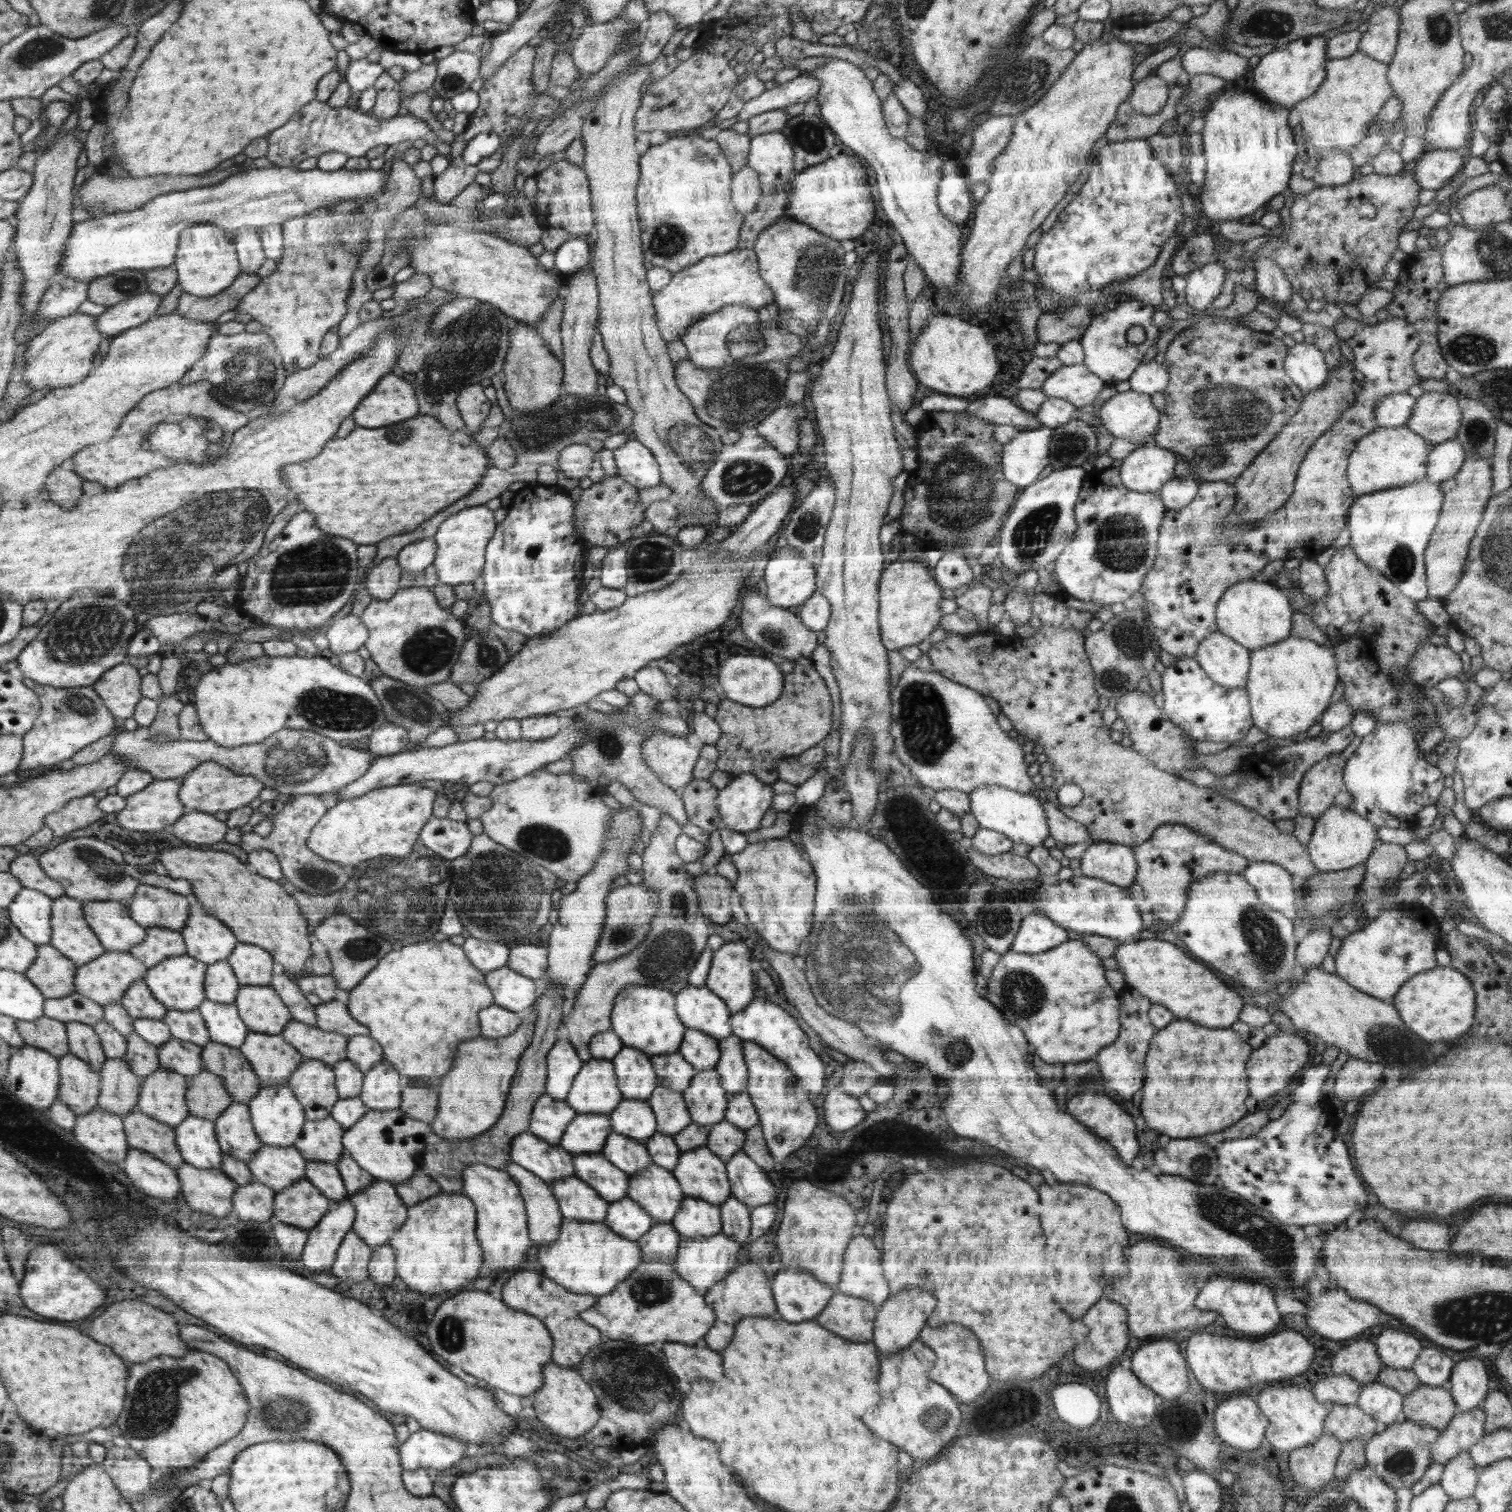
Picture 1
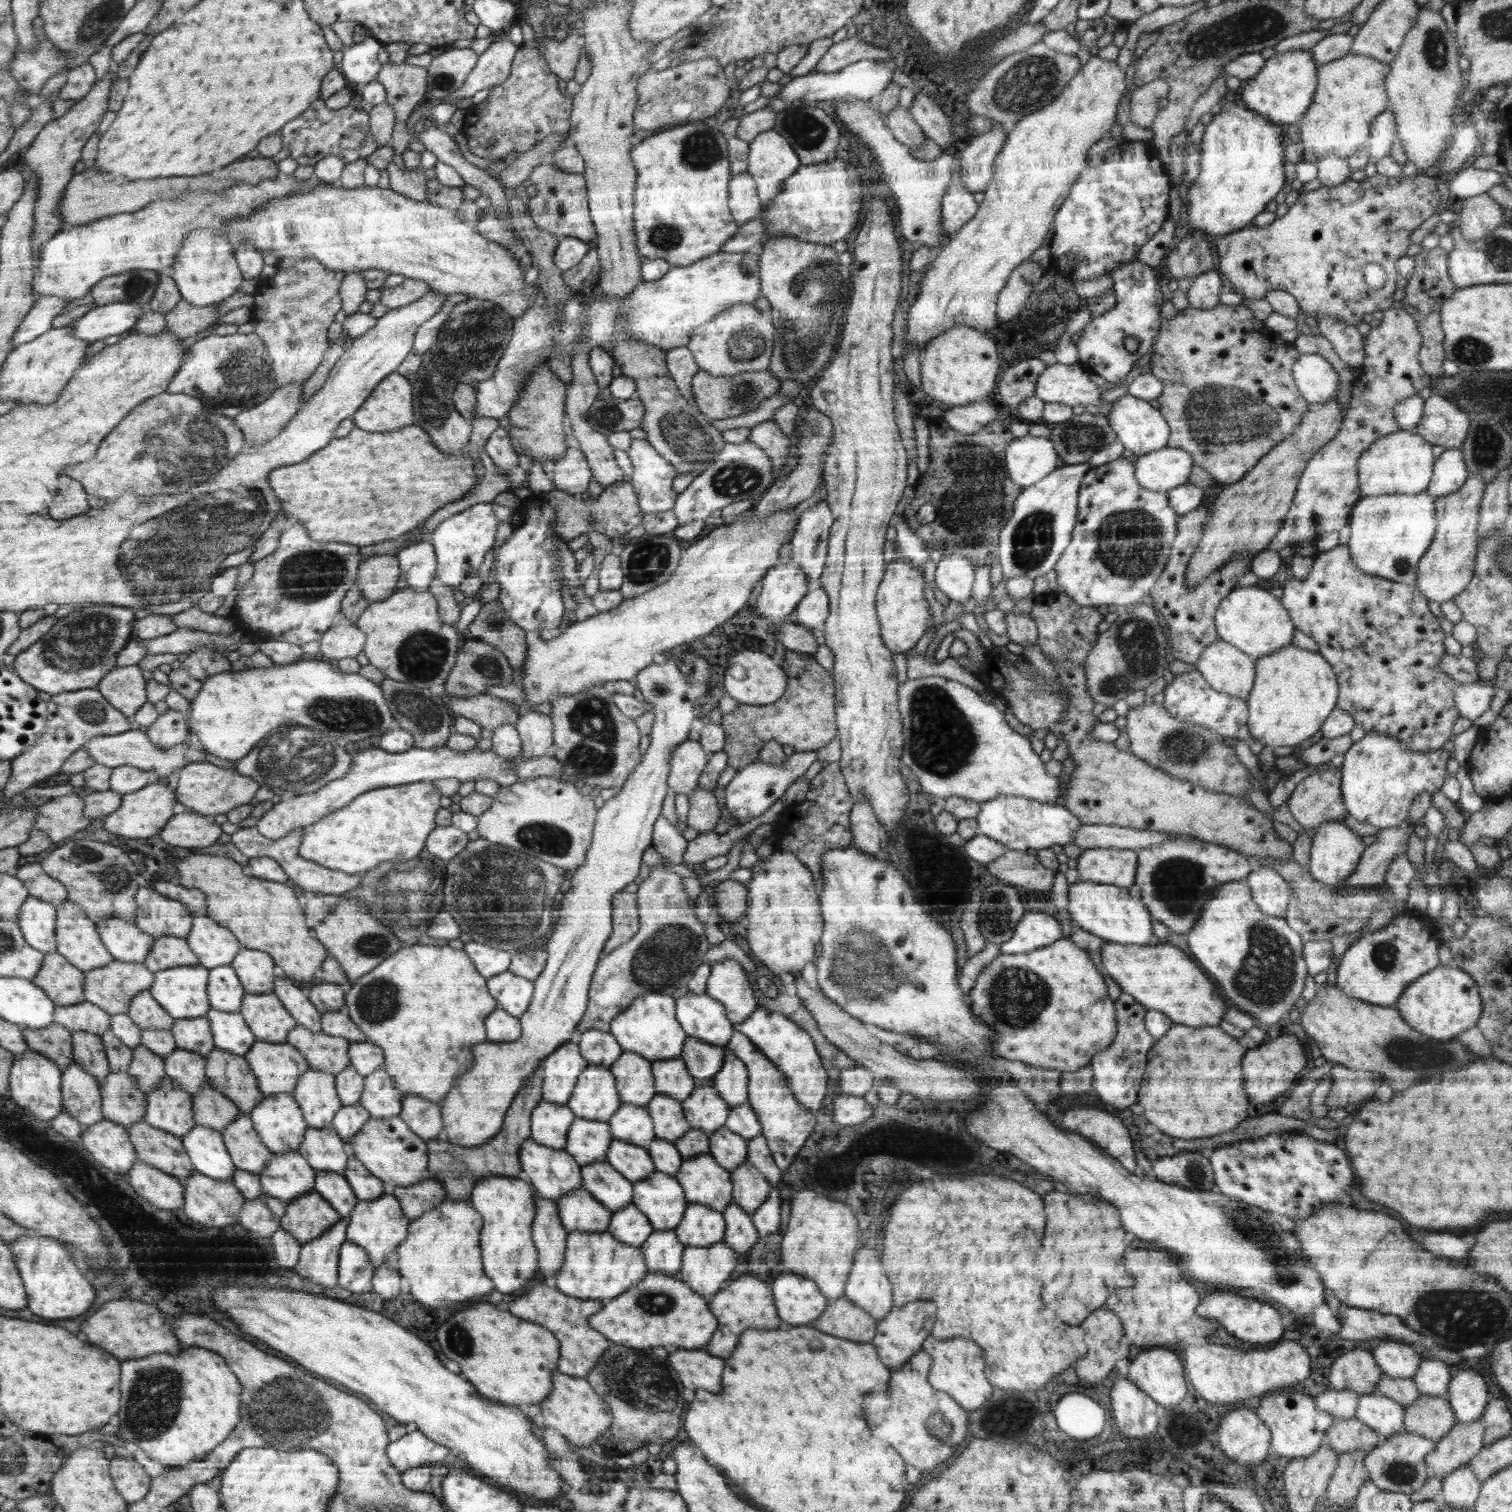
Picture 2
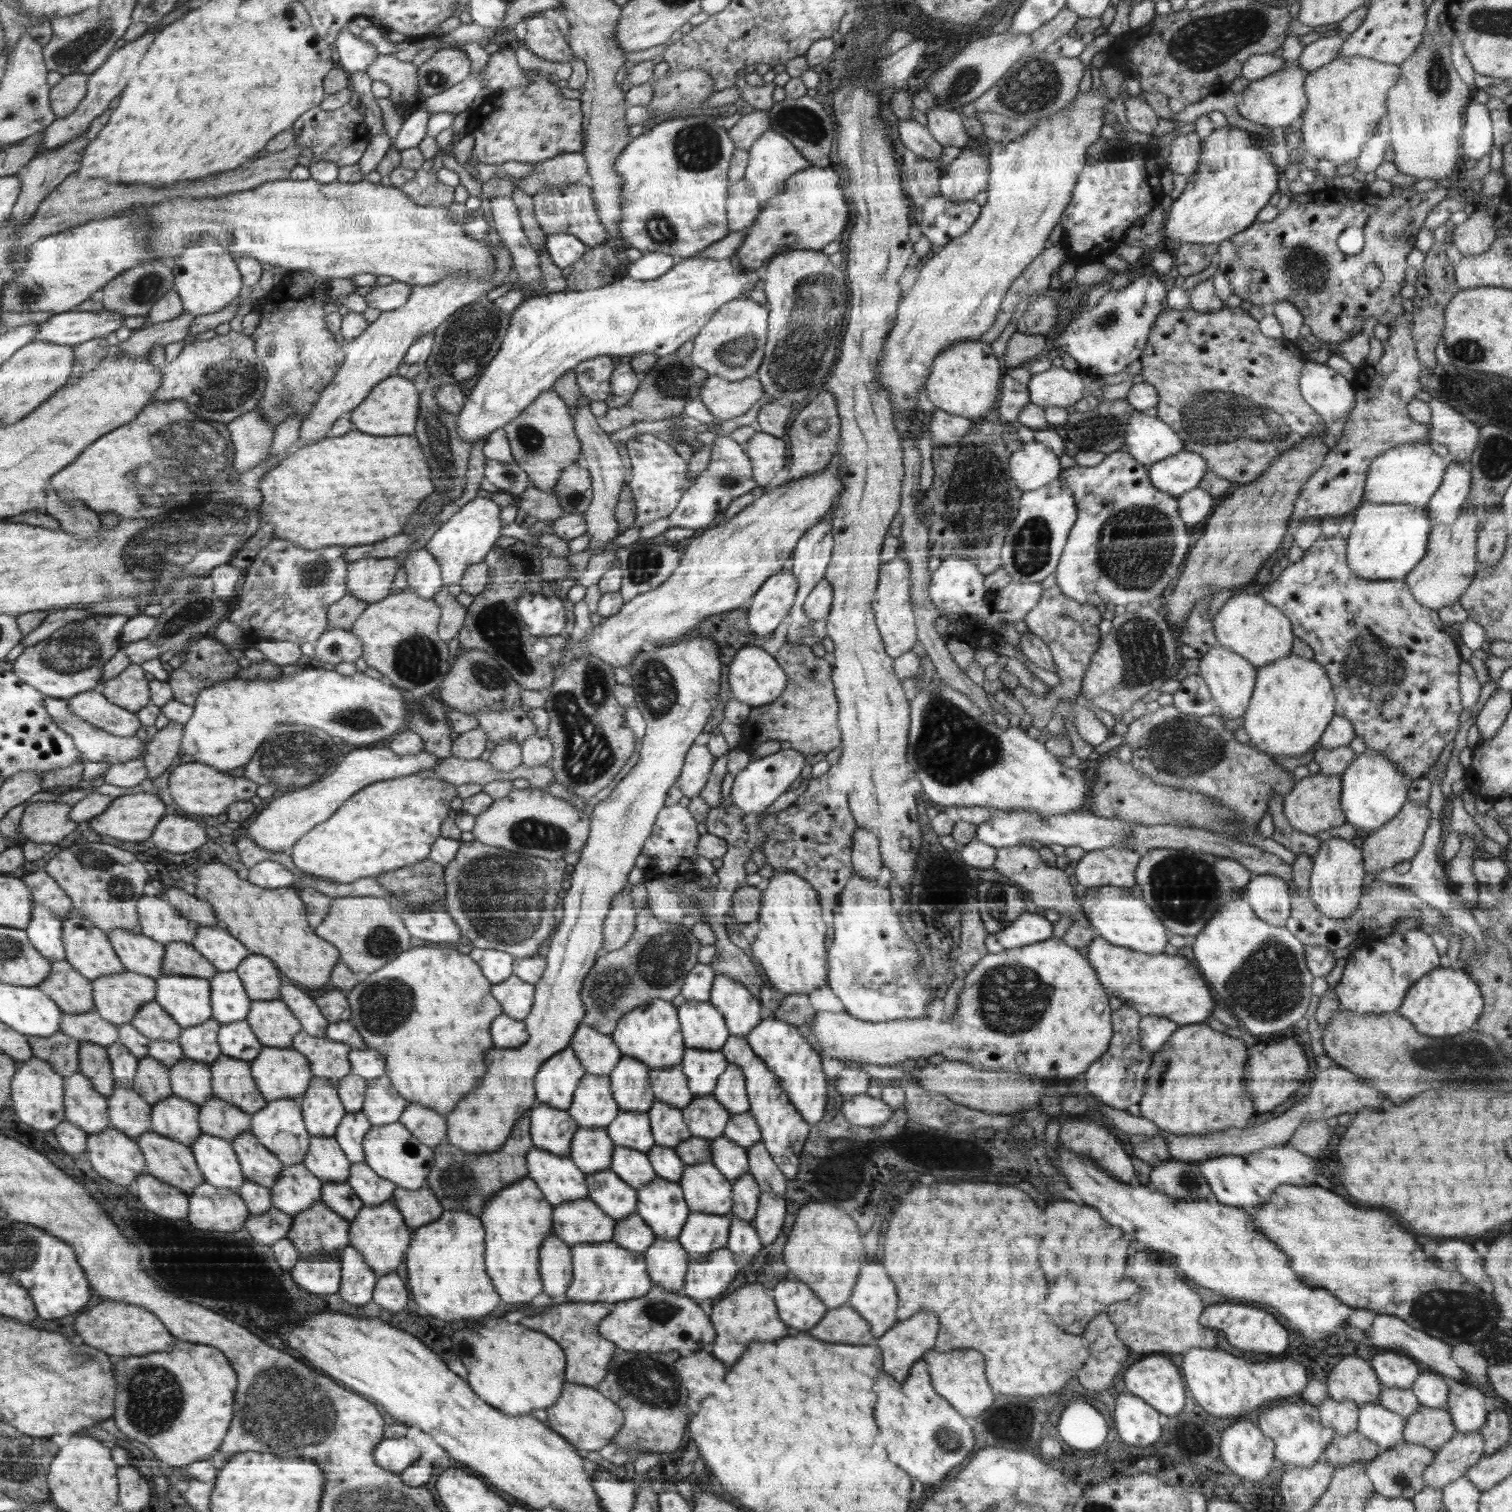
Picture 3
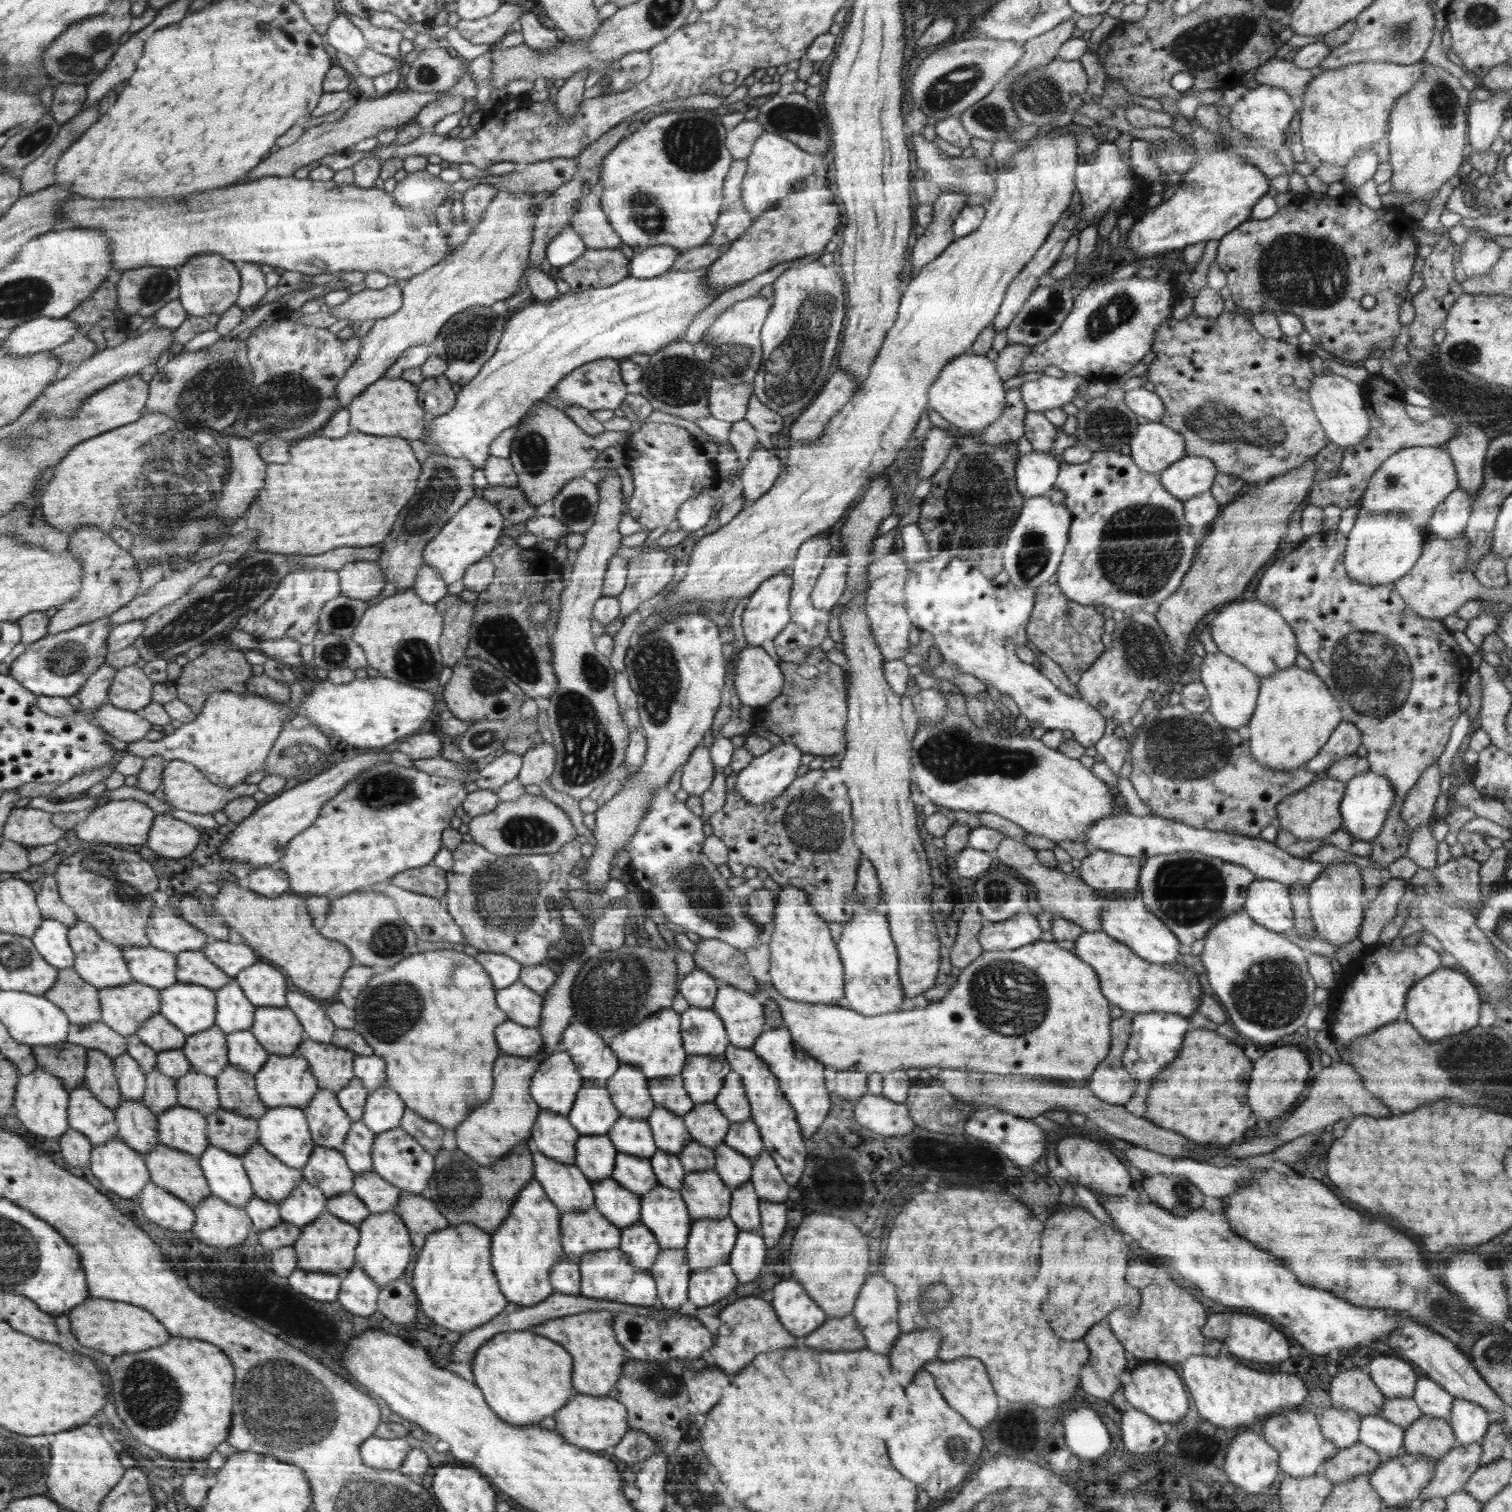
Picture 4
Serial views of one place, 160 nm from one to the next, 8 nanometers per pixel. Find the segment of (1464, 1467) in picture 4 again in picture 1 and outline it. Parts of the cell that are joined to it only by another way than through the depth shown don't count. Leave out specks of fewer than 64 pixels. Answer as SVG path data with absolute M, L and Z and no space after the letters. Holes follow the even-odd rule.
M1482 1408L1459 1412L1430 1445L1430 1458L1434 1463L1446 1464L1462 1451L1467 1451L1484 1436L1485 1414Z

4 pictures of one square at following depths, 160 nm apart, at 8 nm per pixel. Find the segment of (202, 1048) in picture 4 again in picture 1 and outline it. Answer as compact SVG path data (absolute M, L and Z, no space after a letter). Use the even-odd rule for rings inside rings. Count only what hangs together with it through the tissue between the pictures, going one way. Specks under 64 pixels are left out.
M169 1010L162 1021L169 1026L172 1037L193 1042L201 1047L205 1047L211 1041L206 1020L199 1014L199 1010Z

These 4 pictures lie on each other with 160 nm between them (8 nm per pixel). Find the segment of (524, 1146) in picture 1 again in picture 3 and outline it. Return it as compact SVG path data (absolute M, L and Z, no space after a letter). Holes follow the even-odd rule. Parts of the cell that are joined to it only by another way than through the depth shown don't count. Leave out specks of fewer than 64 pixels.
M536 1148L528 1152L527 1162L530 1178L535 1179L539 1189L543 1191L544 1197L551 1203L553 1208L570 1201L580 1201L589 1197L586 1173L580 1170L569 1156L561 1157Z

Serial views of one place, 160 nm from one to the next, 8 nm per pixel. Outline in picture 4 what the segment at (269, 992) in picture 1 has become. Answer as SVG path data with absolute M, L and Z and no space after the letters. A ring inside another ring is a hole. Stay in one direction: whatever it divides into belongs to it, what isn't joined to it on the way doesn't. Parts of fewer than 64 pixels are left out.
M257 1008L250 1030L270 1053L292 1055L306 1035L294 1011L284 1008Z

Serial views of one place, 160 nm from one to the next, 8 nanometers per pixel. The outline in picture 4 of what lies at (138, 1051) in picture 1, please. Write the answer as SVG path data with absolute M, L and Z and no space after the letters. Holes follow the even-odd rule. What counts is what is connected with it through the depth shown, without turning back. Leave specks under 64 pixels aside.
M158 1068L145 1073L145 1091L141 1098L144 1106L156 1116L177 1104L176 1080L162 1074Z

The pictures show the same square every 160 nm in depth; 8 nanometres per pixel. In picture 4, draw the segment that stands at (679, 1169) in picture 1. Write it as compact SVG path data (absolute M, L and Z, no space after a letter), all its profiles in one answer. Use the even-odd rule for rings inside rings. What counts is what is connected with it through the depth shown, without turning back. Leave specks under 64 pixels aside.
M714 1169L686 1174L684 1186L679 1191L692 1220L728 1217L732 1188Z

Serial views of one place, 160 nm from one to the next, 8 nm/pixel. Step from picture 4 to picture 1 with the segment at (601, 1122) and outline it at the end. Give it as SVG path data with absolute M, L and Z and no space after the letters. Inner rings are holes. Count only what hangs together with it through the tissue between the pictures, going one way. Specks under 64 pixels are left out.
M606 1059L587 1061L579 1070L565 1101L577 1113L612 1113L620 1104L618 1075L615 1065Z

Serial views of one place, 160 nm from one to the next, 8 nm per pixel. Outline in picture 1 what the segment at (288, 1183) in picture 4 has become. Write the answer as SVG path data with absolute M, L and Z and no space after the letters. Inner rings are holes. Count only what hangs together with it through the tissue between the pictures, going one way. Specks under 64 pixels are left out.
M233 1102L222 1116L213 1121L219 1145L224 1154L231 1158L246 1163L263 1148L262 1140L255 1133L247 1104Z

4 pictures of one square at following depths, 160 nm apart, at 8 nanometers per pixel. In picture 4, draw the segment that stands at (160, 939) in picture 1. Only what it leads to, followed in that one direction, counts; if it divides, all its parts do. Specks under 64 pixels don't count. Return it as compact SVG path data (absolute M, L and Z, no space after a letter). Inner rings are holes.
M186 951L178 954L177 965L177 979L183 983L196 983L218 990L232 982L232 976L216 966L203 951Z

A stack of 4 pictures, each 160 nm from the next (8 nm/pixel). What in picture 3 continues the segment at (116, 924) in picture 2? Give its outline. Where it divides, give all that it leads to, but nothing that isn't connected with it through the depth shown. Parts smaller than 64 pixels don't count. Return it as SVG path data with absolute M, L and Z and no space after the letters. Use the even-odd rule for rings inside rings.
M122 929L112 930L108 936L126 970L155 979L164 975L162 969L166 956L164 943L156 942L147 935L132 934Z

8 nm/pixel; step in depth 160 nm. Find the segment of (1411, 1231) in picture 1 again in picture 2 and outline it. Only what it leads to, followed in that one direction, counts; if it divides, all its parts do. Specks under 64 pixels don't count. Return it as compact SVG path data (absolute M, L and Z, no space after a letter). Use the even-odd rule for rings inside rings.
M1426 1234L1422 1238L1422 1246L1438 1256L1450 1256L1454 1262L1464 1262L1468 1248L1472 1248L1474 1236L1454 1236L1454 1234Z

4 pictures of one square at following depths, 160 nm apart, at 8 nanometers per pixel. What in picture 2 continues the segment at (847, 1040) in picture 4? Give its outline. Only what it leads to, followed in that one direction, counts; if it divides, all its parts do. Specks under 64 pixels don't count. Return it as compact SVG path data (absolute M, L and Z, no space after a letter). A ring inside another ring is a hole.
M1062 937L1048 946L1022 954L1000 953L982 969L969 996L975 1015L993 1030L989 1043L998 1059L1020 1060L1040 1068L1080 1070L1094 1054L1106 1050L1116 1036L1114 1002L1106 992L1104 978L1088 954L1069 938Z

